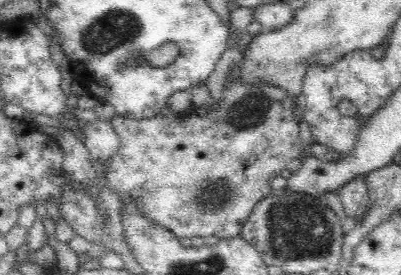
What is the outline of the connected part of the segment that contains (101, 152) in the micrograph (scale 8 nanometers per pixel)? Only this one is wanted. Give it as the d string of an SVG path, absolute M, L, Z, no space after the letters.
M105 119L88 122L81 131L85 133L84 146L94 161L111 159L121 147L119 136Z

